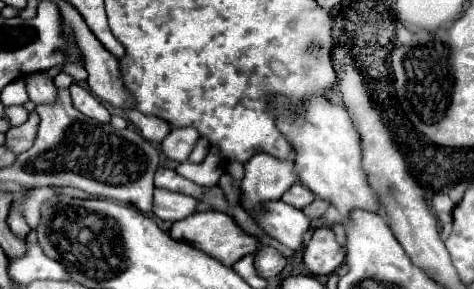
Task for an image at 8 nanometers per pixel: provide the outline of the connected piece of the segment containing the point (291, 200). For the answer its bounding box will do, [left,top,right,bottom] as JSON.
[282,182,314,208]

